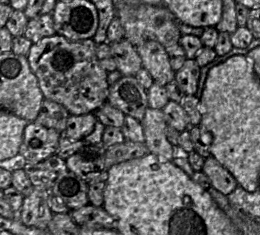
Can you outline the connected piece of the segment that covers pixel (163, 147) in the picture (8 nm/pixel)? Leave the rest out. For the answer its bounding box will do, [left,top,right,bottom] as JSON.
[141,107,176,161]

